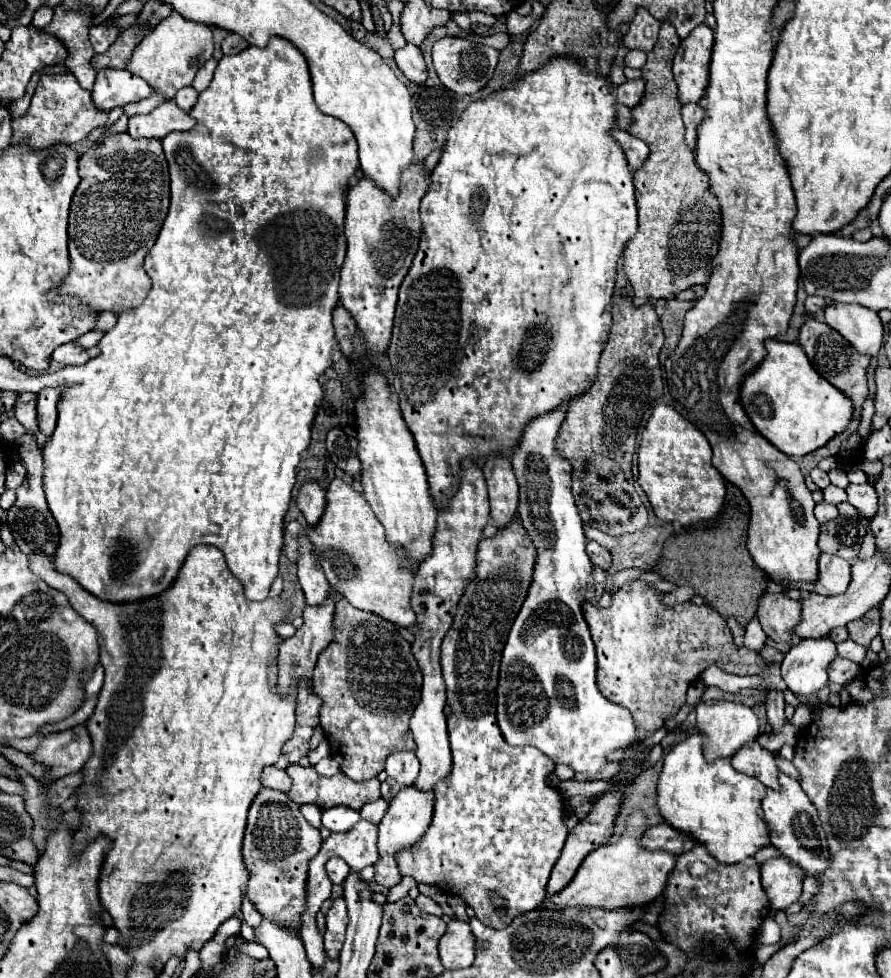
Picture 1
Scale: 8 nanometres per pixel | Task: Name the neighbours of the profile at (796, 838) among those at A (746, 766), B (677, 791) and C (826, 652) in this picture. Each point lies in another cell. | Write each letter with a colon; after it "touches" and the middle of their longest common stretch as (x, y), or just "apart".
A: touches (779, 783)
B: touches (763, 817)
C: apart

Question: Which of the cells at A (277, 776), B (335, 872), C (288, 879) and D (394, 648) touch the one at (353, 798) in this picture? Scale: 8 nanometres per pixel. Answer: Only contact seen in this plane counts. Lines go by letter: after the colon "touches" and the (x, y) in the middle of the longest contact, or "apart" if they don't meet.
A: touches (290, 780)
B: apart
C: touches (291, 799)
D: touches (354, 779)

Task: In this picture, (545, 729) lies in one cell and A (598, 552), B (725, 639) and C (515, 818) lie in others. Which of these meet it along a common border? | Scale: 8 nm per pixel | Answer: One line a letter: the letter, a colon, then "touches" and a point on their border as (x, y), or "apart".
A: touches (588, 555)
B: touches (596, 669)
C: touches (505, 644)

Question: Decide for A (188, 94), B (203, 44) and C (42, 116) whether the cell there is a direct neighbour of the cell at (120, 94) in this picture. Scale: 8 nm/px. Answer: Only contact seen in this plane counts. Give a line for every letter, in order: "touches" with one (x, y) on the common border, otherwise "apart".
A: apart
B: touches (142, 78)
C: touches (95, 103)

